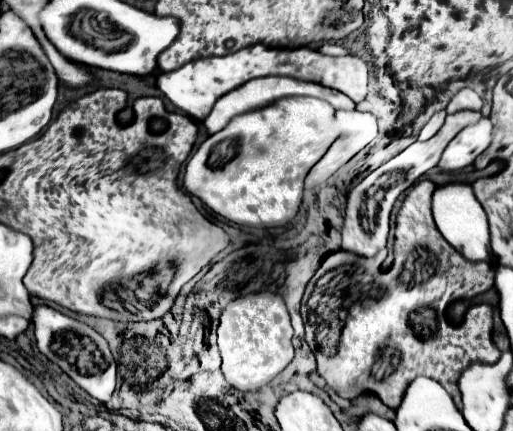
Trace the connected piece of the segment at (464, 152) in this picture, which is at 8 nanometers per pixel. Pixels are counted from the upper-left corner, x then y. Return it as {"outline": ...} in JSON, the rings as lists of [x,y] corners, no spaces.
{"outline":[[[481,117],[477,123],[465,127],[443,151],[439,167],[443,171],[459,171],[475,163],[475,159],[491,145],[495,125],[489,117]]]}

